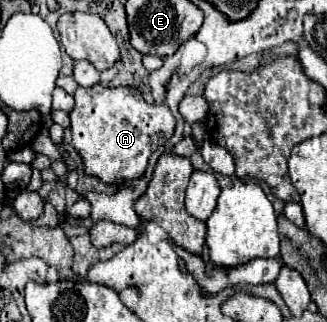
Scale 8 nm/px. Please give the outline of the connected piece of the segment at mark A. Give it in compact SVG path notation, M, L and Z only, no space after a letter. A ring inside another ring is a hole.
M102 85L94 87L78 87L76 89L76 105L70 113L72 121L72 143L76 151L84 159L84 167L88 175L96 175L104 183L122 183L124 179L140 177L148 165L148 157L152 151L156 151L160 145L164 145L174 131L174 117L170 109L162 105L148 105L138 89L132 87L116 87L108 89Z

